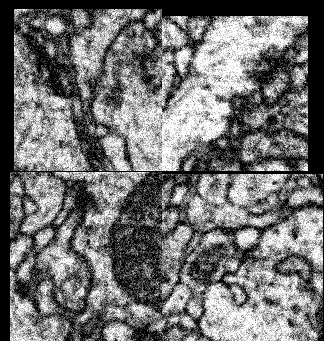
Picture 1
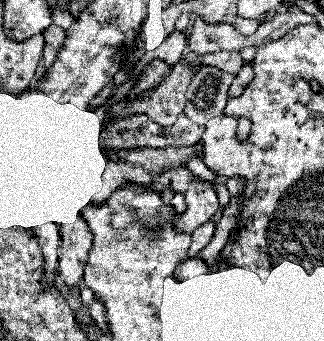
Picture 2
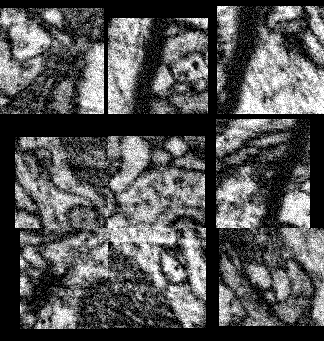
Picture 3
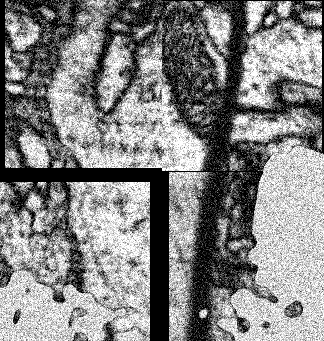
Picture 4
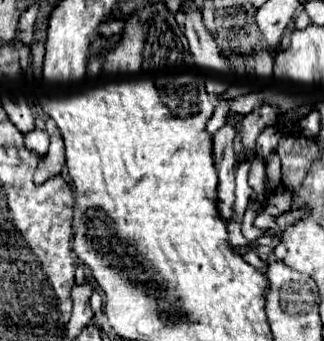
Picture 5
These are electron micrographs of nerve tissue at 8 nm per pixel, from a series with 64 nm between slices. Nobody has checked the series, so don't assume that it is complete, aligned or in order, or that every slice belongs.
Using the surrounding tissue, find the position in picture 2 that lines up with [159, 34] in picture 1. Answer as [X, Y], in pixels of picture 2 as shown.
[158, 200]

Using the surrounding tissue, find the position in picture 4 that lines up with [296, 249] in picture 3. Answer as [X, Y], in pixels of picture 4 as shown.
[78, 148]

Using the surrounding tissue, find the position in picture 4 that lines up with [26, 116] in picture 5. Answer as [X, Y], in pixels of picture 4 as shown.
[39, 150]

